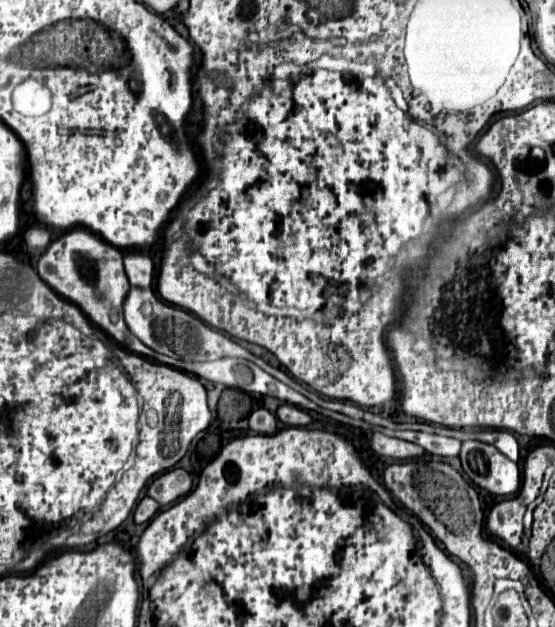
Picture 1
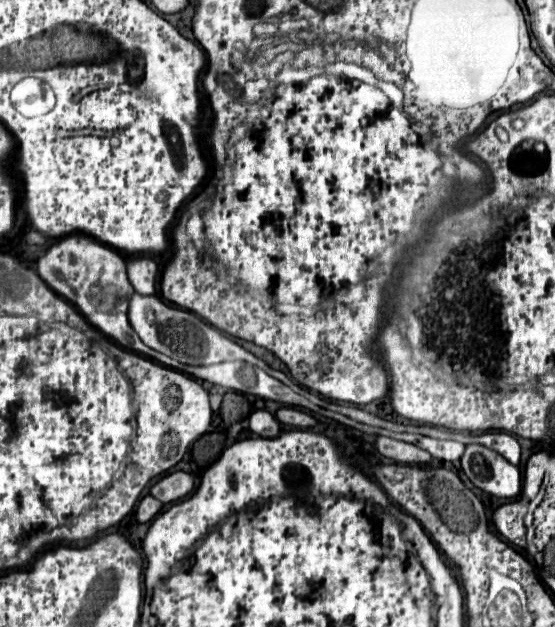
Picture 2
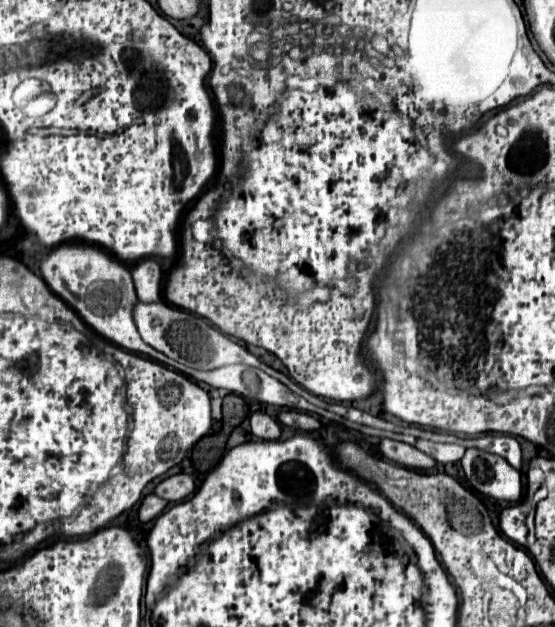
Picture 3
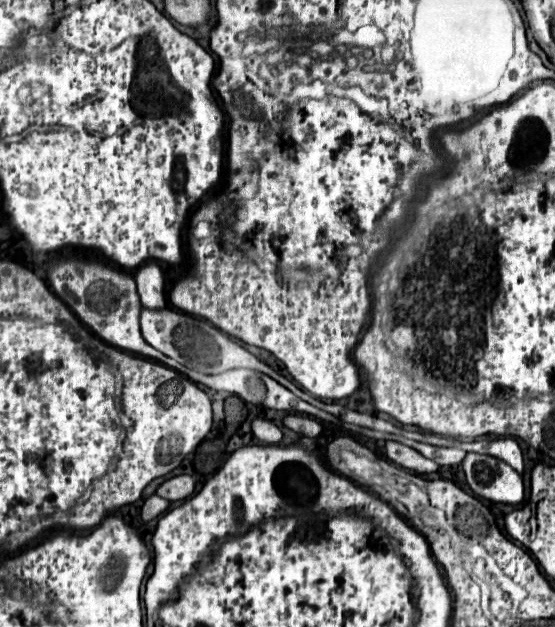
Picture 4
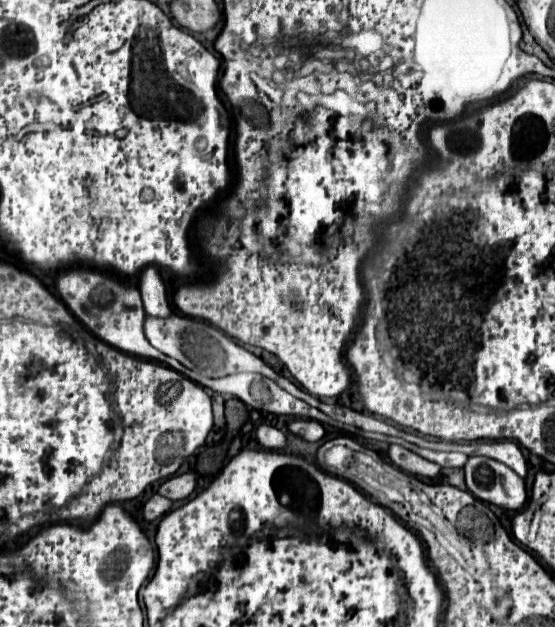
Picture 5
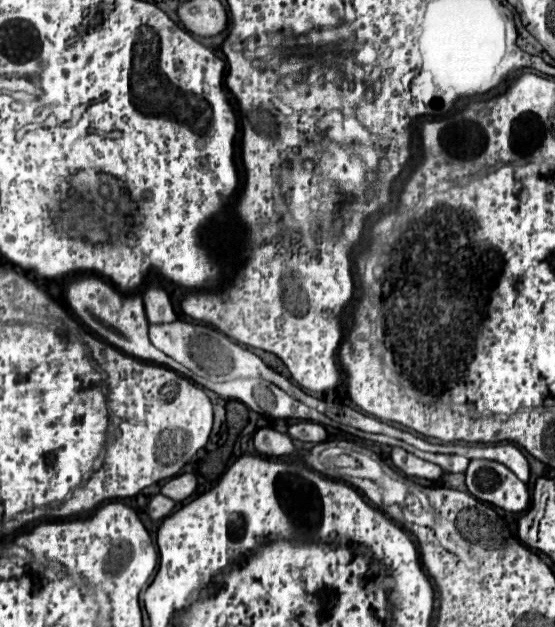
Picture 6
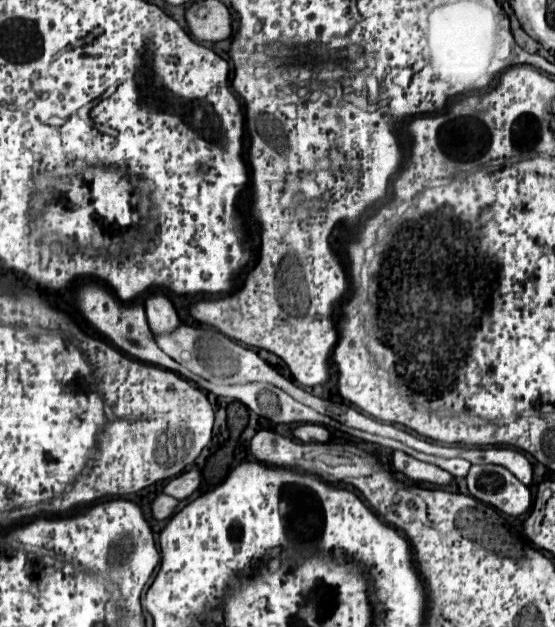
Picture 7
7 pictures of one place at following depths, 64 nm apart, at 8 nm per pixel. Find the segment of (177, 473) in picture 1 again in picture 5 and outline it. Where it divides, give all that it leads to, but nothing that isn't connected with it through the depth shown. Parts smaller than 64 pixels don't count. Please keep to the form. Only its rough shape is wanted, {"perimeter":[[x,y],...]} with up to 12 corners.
{"perimeter":[[194,474],[164,482],[158,494],[170,500],[188,498],[196,488]]}

